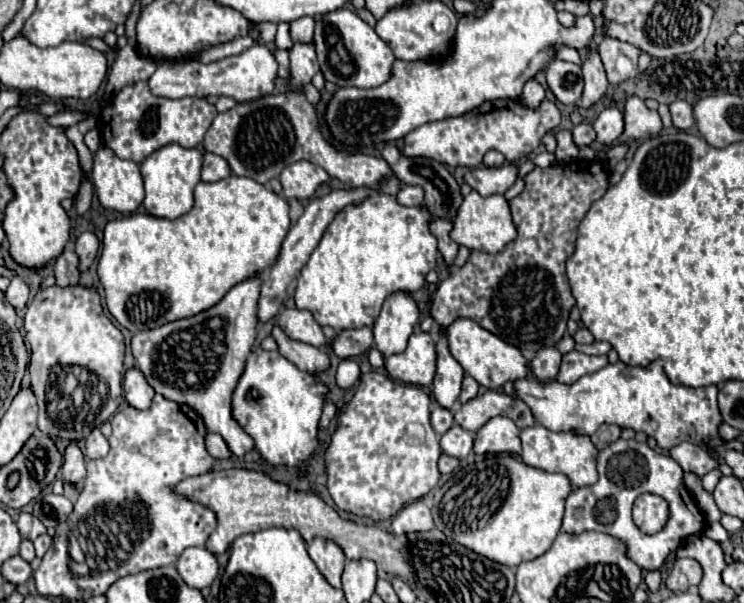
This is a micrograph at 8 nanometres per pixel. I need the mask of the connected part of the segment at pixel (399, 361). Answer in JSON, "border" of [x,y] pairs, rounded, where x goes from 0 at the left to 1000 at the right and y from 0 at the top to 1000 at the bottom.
{"border":[[[570,549],[556,552],[543,585],[519,595],[519,615],[527,629],[551,638],[578,638],[586,619],[586,579],[581,559]]]}

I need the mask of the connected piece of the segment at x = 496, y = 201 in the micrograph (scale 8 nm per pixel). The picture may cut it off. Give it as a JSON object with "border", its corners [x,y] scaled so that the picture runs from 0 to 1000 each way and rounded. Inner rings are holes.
{"border":[[[632,317],[624,327],[624,337],[618,340],[618,347],[610,360],[605,393],[616,406],[624,406],[629,413],[642,413],[642,416],[653,416],[653,420],[675,416],[675,410],[694,393],[694,383],[691,383],[691,373],[688,373],[688,363],[685,363],[683,333],[677,330],[677,323],[645,327],[640,317]]]}

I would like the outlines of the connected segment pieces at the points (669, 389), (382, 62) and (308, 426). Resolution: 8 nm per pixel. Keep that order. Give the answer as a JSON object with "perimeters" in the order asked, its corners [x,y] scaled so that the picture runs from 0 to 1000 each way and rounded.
{"perimeters":[[[[884,595],[868,609],[849,609],[831,599],[801,619],[785,622],[769,638],[755,638],[750,632],[728,638],[712,622],[710,629],[691,632],[691,642],[694,655],[718,682],[723,701],[739,715],[796,721],[809,701],[825,701],[836,711],[866,715],[895,748],[927,731],[944,741],[954,758],[968,761],[968,755],[960,748],[962,741],[973,738],[973,728],[965,718],[965,708],[973,701],[962,665],[965,642],[952,638],[930,645],[903,638],[890,612],[890,599]]],[[[452,15],[425,28],[422,78],[433,121],[441,134],[457,144],[508,144],[524,128],[524,111],[532,98],[527,81],[505,58],[505,51],[470,15]]],[[[347,575],[333,589],[328,619],[315,645],[312,692],[341,728],[341,741],[355,765],[392,774],[398,788],[406,788],[419,748],[427,741],[427,708],[438,655],[441,638],[425,622],[401,612],[374,582]]]]}

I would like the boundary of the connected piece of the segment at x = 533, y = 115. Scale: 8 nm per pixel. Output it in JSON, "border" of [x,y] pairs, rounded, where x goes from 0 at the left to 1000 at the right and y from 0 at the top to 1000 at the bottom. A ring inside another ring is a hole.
{"border":[[[680,167],[680,177],[672,177],[672,181],[659,181],[653,187],[640,187],[640,184],[632,184],[632,187],[624,187],[618,194],[602,194],[602,197],[594,197],[594,201],[583,201],[583,204],[573,204],[567,211],[559,211],[554,221],[546,224],[543,231],[543,244],[540,244],[540,257],[543,260],[573,260],[573,264],[583,264],[594,274],[605,274],[605,277],[642,277],[648,274],[648,260],[659,250],[659,247],[667,247],[672,250],[683,267],[699,267],[704,264],[707,257],[712,257],[723,240],[726,240],[726,231],[734,217],[742,217],[747,207],[753,204],[753,184],[750,177],[742,171],[742,167],[731,167],[726,174],[726,181],[715,184],[710,177],[704,177],[702,171],[696,167]]]}

